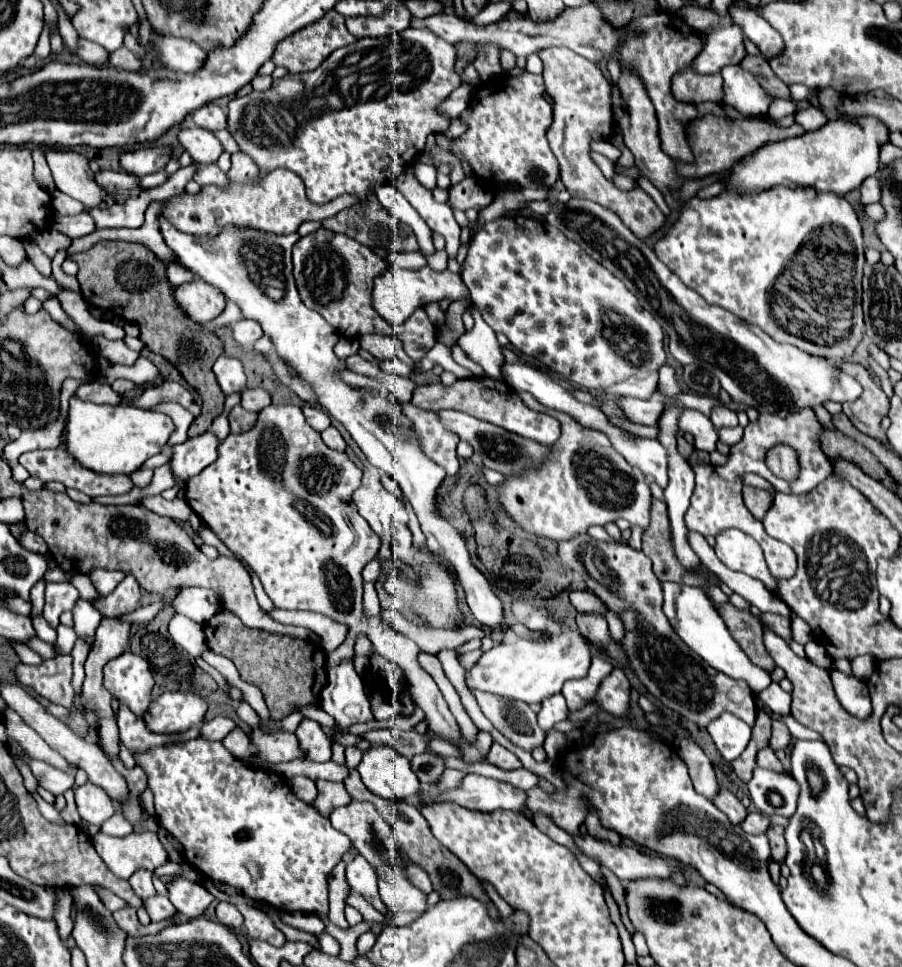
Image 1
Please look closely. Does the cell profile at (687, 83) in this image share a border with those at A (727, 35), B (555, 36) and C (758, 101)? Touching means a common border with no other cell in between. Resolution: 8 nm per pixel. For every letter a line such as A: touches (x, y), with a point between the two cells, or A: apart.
A: touches (701, 73)
B: touches (672, 92)
C: touches (722, 87)

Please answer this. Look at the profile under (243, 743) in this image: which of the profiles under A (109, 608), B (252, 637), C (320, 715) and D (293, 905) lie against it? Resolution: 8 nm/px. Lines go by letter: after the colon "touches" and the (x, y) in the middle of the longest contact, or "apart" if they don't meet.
A: apart
B: apart
C: apart
D: touches (229, 751)

